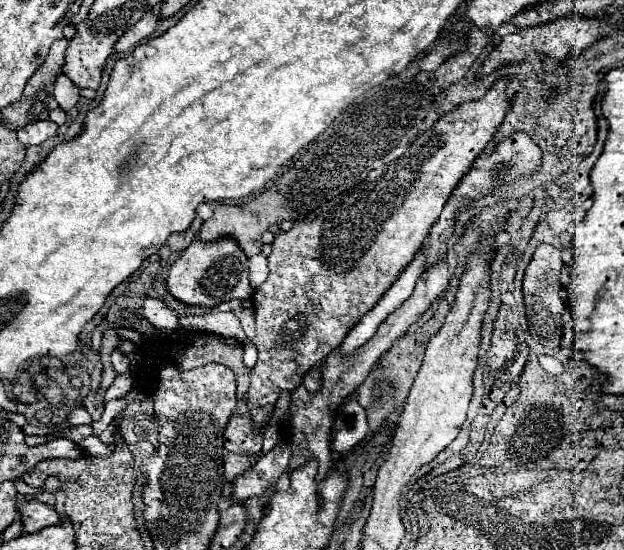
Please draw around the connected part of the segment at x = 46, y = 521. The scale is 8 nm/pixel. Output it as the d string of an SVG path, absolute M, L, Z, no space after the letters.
M37 500L25 502L19 508L19 514L21 514L21 520L23 520L23 530L25 532L39 532L47 526L61 524L61 518L57 516L57 512L51 506L41 504Z

